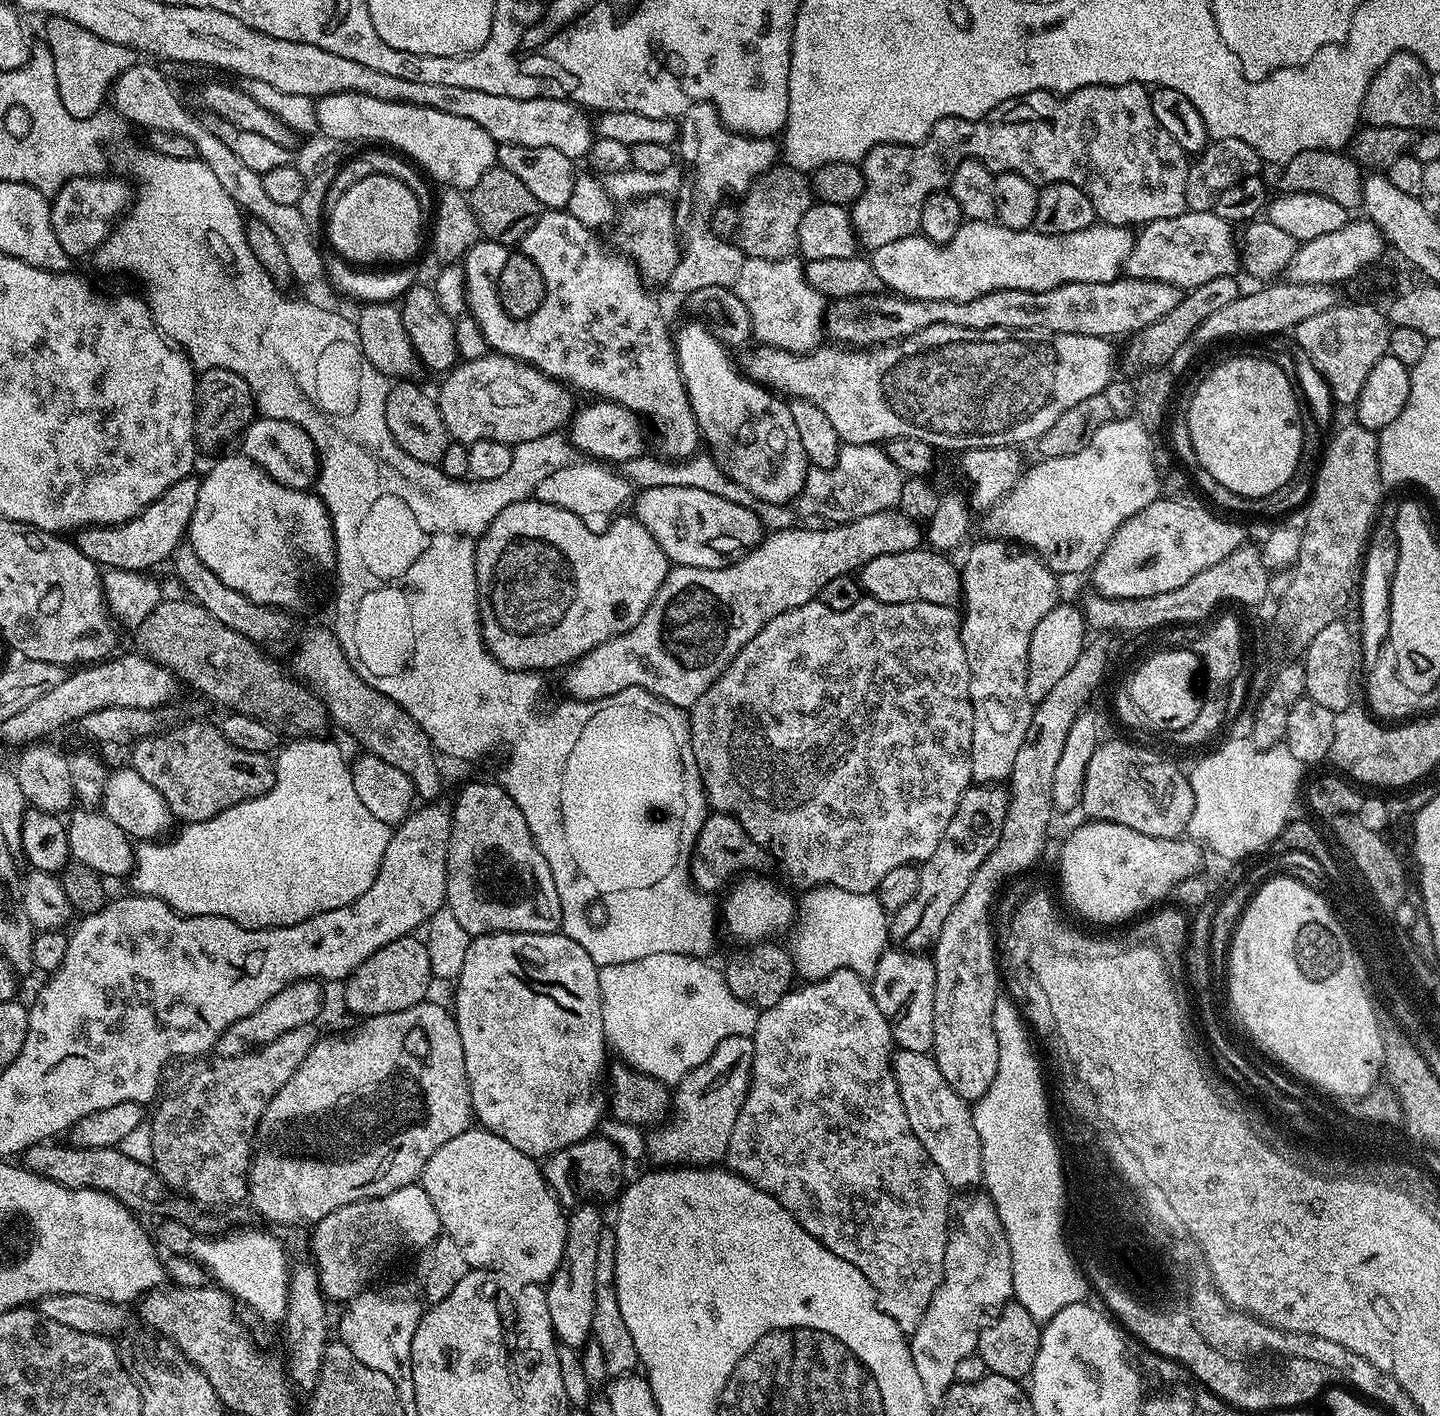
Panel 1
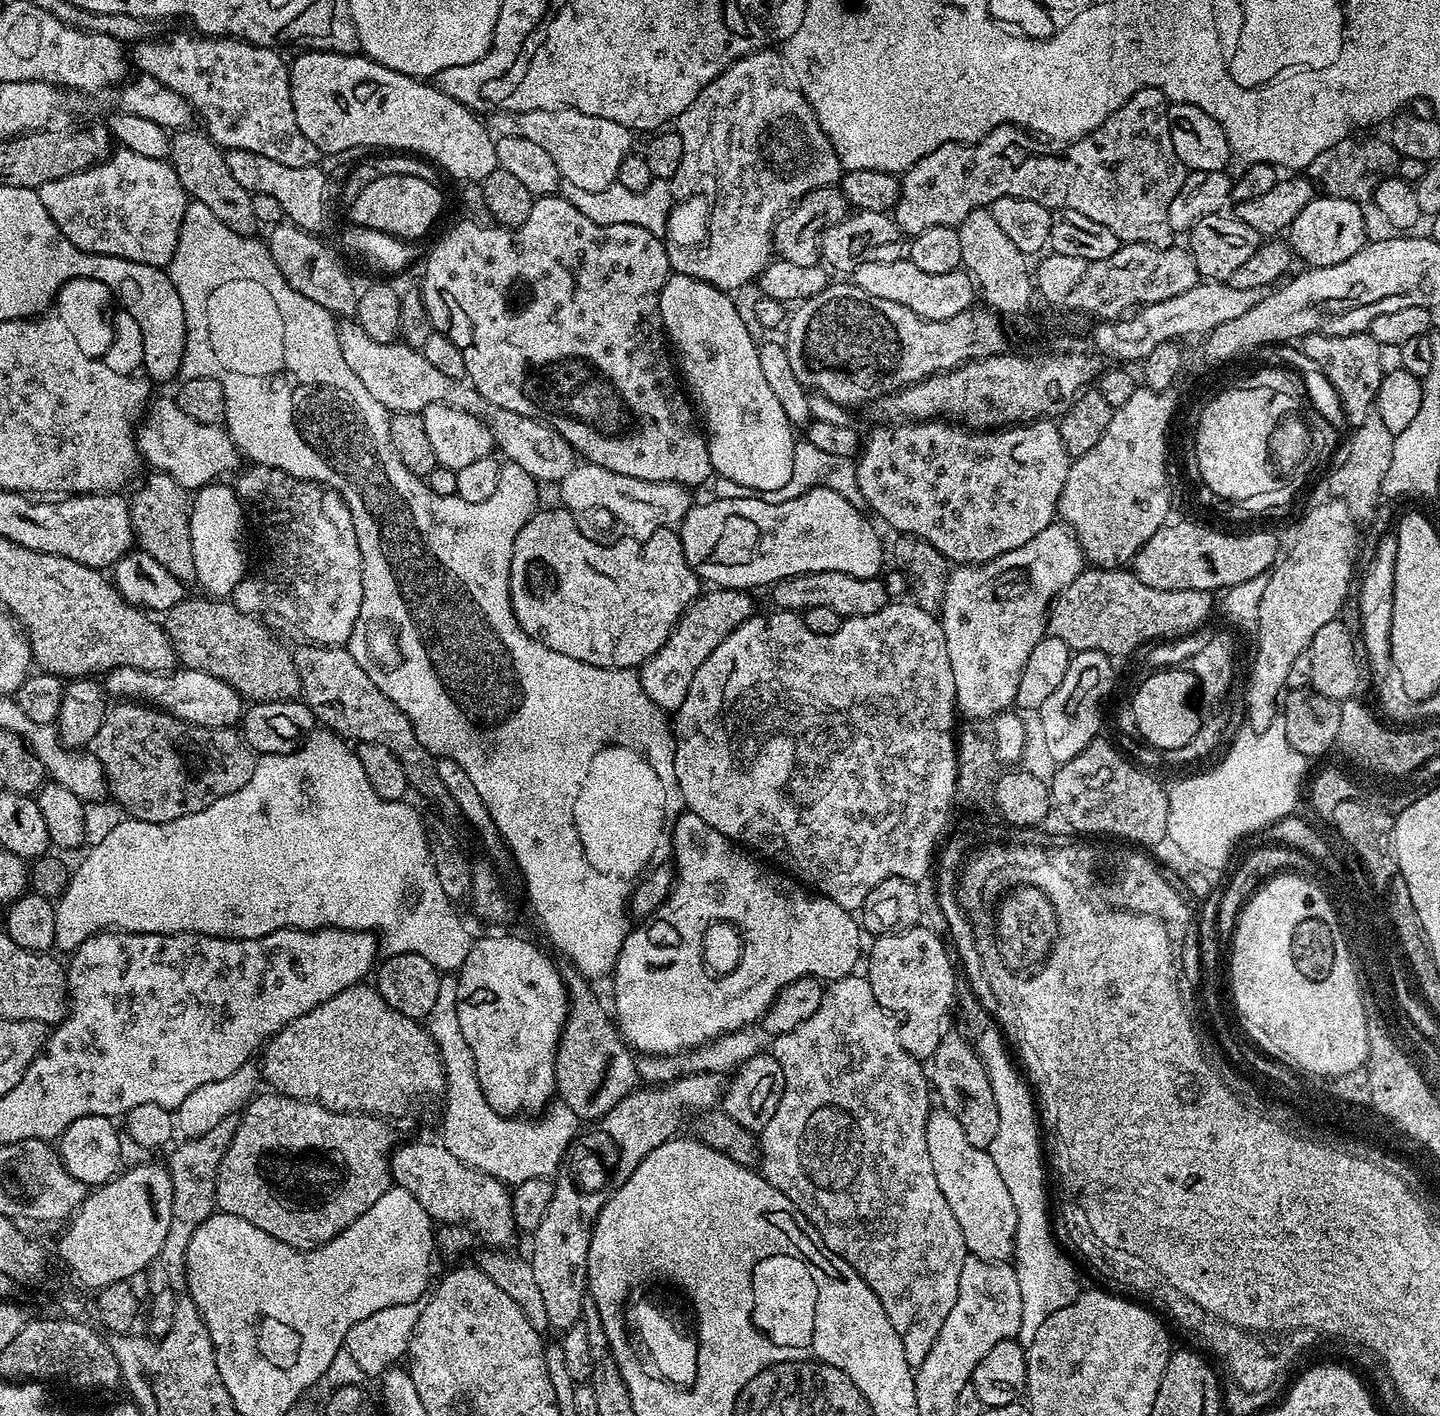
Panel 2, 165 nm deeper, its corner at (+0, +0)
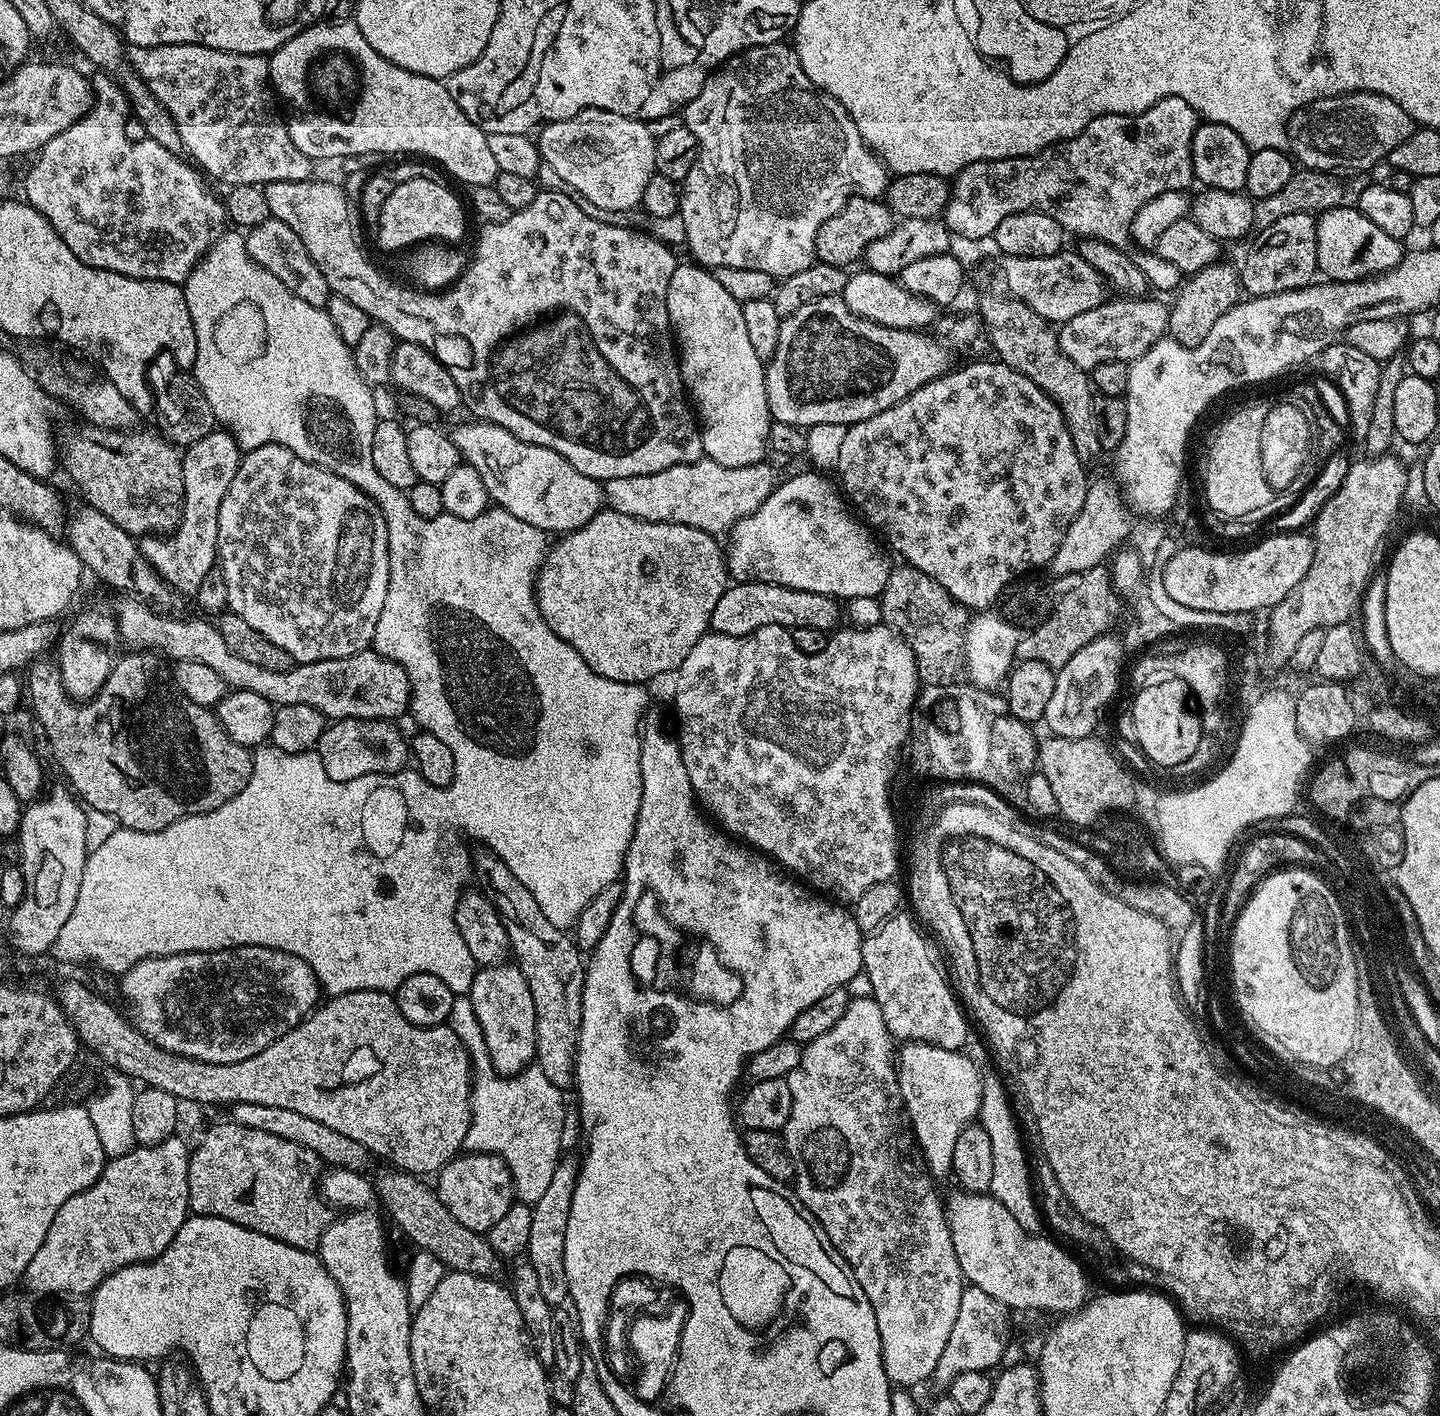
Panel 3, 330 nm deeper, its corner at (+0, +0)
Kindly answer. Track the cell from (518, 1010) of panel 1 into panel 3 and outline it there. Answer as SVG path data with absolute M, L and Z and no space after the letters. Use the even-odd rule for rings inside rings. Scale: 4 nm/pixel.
M505 962L480 968L473 980L470 997L478 1023L486 1038L493 1068L504 1077L523 1071L536 1059L536 1015L530 986L515 963Z

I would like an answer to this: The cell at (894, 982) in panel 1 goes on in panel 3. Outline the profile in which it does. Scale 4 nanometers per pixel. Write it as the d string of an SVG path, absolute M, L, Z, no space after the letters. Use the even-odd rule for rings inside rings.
M907 911L897 912L885 924L865 935L862 946L862 972L865 977L868 975L868 984L872 987L870 995L878 1002L878 1006L882 1006L882 1018L886 1018L886 1026L892 1037L900 1042L929 1044L942 1050L959 1052L968 1040L970 1020L945 969L944 972L940 969L940 960L936 957L937 945L932 945L924 935L925 929Z

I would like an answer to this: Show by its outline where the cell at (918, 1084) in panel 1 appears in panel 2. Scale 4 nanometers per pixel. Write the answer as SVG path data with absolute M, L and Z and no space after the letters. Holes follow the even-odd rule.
M942 1106L937 1107L937 1112L935 1109L928 1113L926 1146L930 1150L930 1162L934 1162L938 1187L942 1189L942 1195L962 1230L962 1238L969 1253L978 1260L1007 1261L1016 1250L1018 1212L1014 1210L1014 1202L1010 1198L1010 1190L1006 1190L1006 1182L1002 1182L1002 1174L998 1174L998 1166L994 1166L991 1151L973 1146L966 1139L966 1130L962 1130L958 1118L954 1118L954 1114L950 1114Z

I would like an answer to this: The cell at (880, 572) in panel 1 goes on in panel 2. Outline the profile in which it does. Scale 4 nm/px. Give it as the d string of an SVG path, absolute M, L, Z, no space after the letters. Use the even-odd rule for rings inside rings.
M834 570L807 572L805 576L792 576L789 580L779 580L778 583L771 585L770 592L773 602L776 603L775 607L781 612L800 614L805 608L826 606L842 618L874 614L890 602L883 579L854 578L850 574Z

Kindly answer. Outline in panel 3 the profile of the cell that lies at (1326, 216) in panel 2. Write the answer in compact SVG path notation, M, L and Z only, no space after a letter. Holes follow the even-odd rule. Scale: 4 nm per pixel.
M1359 207L1328 209L1316 216L1316 233L1318 234L1318 272L1321 277L1329 281L1363 280L1366 276L1377 276L1400 265L1400 260L1406 251L1405 245L1398 238L1386 234L1366 214L1360 212Z

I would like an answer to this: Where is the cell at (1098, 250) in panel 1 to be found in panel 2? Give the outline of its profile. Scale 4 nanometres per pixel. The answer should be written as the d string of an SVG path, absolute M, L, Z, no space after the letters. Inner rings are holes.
M907 258L894 262L862 262L862 266L850 273L850 280L866 290L866 294L898 302L906 306L906 310L914 310L914 314L927 320L954 318L954 314L962 314L962 310L973 307L975 300L972 299L978 296L978 289L967 272L957 270L950 274L926 274L926 270L918 270L918 266Z

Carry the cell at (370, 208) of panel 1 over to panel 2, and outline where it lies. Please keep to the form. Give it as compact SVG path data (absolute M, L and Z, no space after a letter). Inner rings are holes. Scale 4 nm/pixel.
M377 174L374 182L354 198L350 205L353 225L369 227L398 239L419 241L432 228L432 223L444 208L444 196L436 184L431 184L424 176L384 176Z

